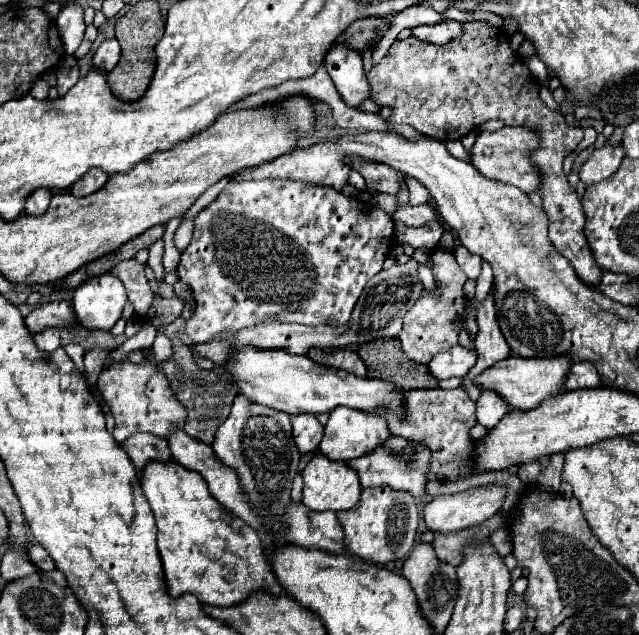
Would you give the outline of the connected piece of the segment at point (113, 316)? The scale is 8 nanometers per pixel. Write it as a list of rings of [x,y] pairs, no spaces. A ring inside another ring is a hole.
[[[111,272],[95,276],[75,288],[73,308],[77,320],[87,330],[111,330],[113,324],[121,318],[127,294],[123,282]]]

